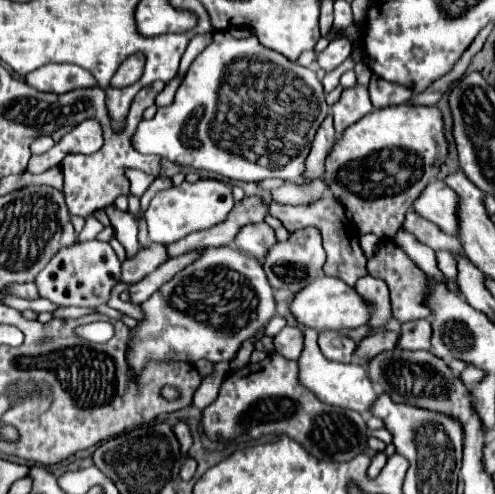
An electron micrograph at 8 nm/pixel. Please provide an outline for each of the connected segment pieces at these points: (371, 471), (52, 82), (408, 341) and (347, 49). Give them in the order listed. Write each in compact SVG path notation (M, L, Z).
M377 452L377 454L373 456L373 460L371 460L371 466L367 468L367 476L369 476L369 478L375 478L375 476L381 472L381 468L385 466L385 462L387 462L387 456L385 456L383 452Z
M47 64L41 66L25 76L25 82L39 90L39 92L53 92L53 94L65 94L73 88L89 88L95 82L95 78L77 64Z
M413 320L401 324L397 346L403 350L431 350L429 320Z
M335 38L329 42L329 46L317 56L317 64L321 68L321 72L331 72L333 68L337 68L353 50L353 42L349 38Z

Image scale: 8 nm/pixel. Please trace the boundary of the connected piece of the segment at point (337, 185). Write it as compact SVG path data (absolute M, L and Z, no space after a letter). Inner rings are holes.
M435 106L375 108L335 140L325 160L323 180L331 194L341 200L359 234L373 232L379 238L391 238L403 226L405 212L413 206L421 188L429 184L429 172L437 170L445 154L443 120Z

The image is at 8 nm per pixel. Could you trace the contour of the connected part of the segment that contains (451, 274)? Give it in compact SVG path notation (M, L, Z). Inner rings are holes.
M437 250L435 252L435 258L437 258L437 268L451 280L457 278L457 262L453 260L453 254L447 252L447 250Z

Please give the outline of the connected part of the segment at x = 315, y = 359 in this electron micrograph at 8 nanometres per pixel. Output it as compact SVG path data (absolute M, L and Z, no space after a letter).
M311 328L305 330L305 346L303 346L303 352L297 362L299 362L299 382L325 404L349 408L355 412L367 412L369 404L373 404L373 400L377 398L365 366L353 364L353 362L351 364L329 362L317 346L317 332L313 332Z

